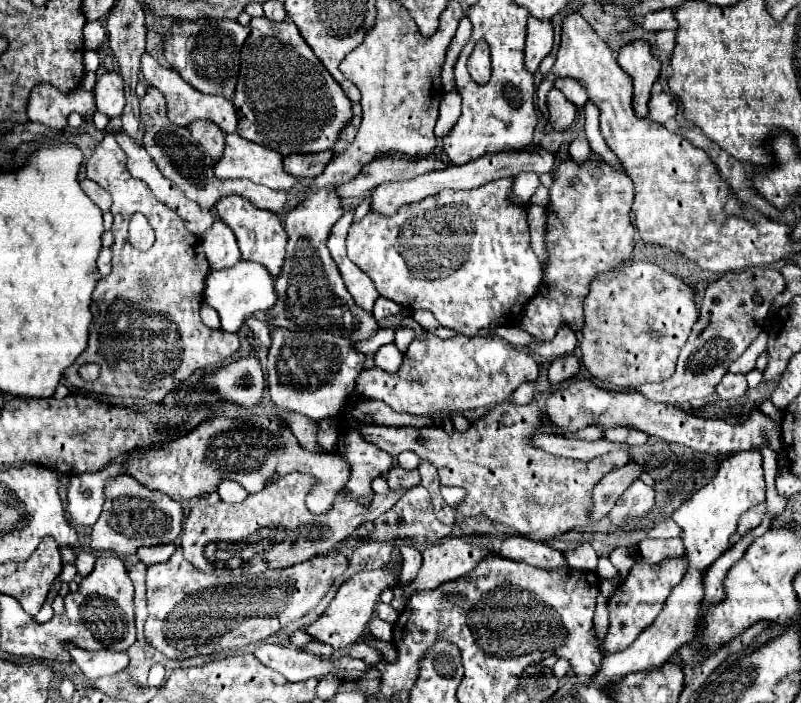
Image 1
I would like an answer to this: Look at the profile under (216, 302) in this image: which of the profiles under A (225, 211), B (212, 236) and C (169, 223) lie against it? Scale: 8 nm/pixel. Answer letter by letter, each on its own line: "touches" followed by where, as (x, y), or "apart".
A: touches (261, 264)
B: touches (225, 268)
C: touches (205, 286)

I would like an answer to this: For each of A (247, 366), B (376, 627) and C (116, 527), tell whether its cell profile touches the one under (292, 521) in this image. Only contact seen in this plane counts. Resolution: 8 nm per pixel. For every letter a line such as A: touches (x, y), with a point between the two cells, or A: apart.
A: apart
B: apart
C: touches (181, 529)

